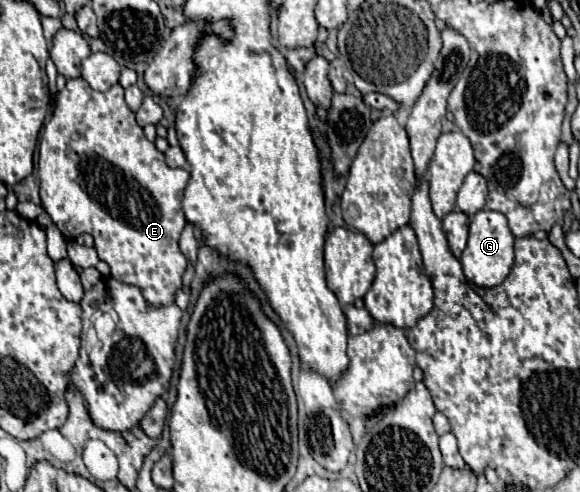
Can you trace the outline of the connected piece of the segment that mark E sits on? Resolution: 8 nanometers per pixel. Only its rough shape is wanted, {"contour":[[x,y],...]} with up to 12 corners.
{"contour":[[68,80],[44,126],[42,206],[116,280],[174,302],[190,172],[122,86]]}

